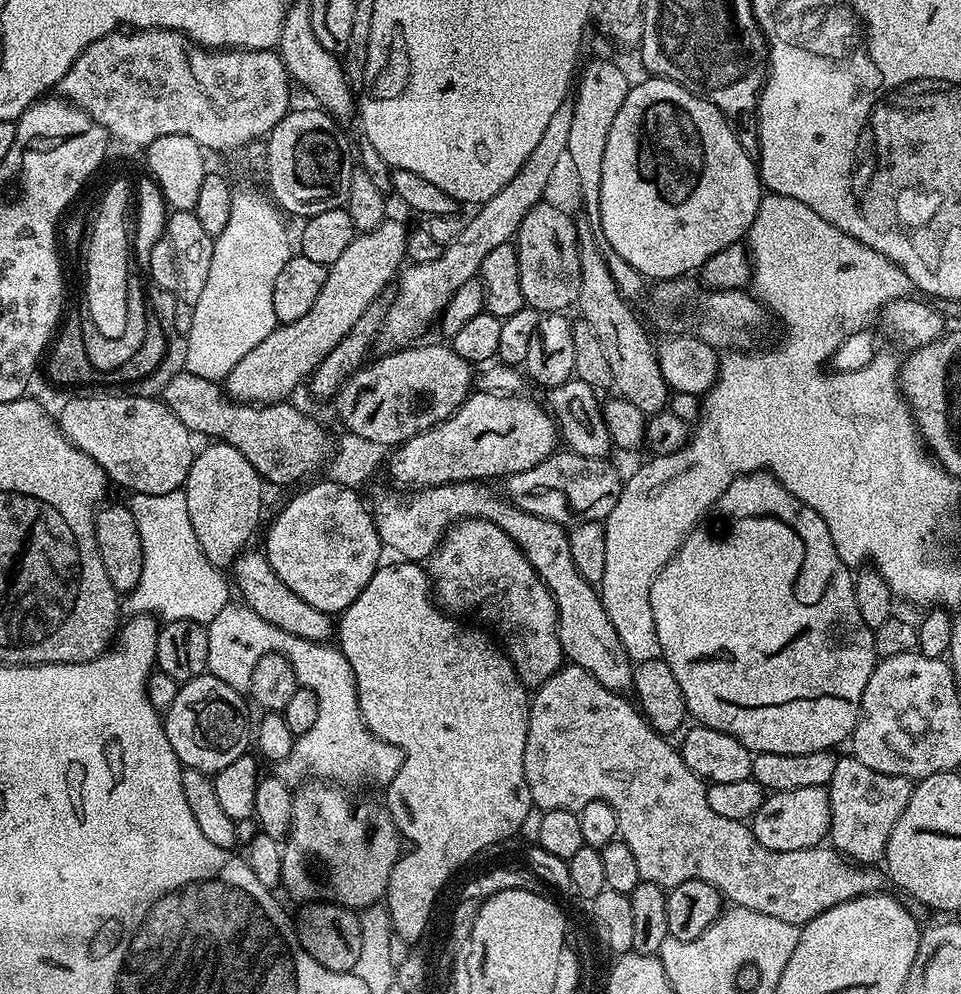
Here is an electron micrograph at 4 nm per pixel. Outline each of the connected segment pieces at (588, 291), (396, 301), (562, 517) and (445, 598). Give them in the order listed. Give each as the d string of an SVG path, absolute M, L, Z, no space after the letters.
M580 218L575 223L581 260L581 286L576 300L578 309L580 308L579 315L589 324L590 330L602 344L603 353L610 362L614 388L620 391L617 393L623 399L634 402L634 406L638 406L638 410L645 414L665 411L670 389L658 366L656 344L640 325L639 318L628 309L629 301L614 282L610 266L606 266L604 252L596 245L597 233L590 230L587 219Z
M565 102L558 106L554 118L550 118L550 123L546 125L538 146L534 146L530 158L522 162L522 170L518 170L518 174L514 174L514 178L510 178L510 182L506 182L506 186L502 186L502 190L494 194L494 198L479 205L477 212L480 213L449 244L445 243L441 247L440 256L434 258L434 262L409 263L399 273L394 284L396 297L391 297L382 329L382 340L389 344L387 346L389 349L399 350L417 343L423 337L420 335L431 324L433 327L437 323L440 313L450 302L454 290L458 290L462 282L477 279L486 254L490 254L494 246L507 244L516 236L527 212L544 199L543 190L546 188L549 172L552 171L552 164L555 164L561 148L568 146L570 142L571 117L571 103Z
M560 450L538 462L538 466L507 477L503 491L513 506L526 510L526 514L538 514L538 518L550 518L565 526L581 520L603 522L608 519L610 510L614 510L622 487L622 476L608 463L607 459L595 460Z
M465 518L453 524L444 533L436 551L427 561L426 571L436 603L445 612L457 618L464 618L468 612L469 621L477 620L472 622L477 625L485 624L480 626L498 637L499 643L508 653L510 662L516 667L520 681L529 689L539 688L546 682L546 678L554 675L565 663L564 647L560 641L560 619L550 590L542 582L534 566L530 566L526 554L522 554L519 546L512 541L510 534L506 534L494 522Z

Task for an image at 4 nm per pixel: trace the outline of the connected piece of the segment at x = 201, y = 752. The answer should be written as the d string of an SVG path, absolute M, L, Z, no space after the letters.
M214 675L183 681L174 694L174 702L162 716L170 750L174 750L184 768L209 774L221 772L234 758L249 751L254 724L251 719L248 721L248 708L249 701L241 692Z

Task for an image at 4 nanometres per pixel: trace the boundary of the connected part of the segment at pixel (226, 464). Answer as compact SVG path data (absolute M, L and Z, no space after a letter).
M208 442L208 445L197 451L192 459L190 474L183 486L183 494L186 498L186 510L190 514L190 526L194 526L194 538L198 538L198 546L202 554L218 570L231 569L232 563L240 557L240 553L249 547L252 535L260 524L260 515L264 512L264 488L265 481L258 470L247 460L241 450L223 442Z

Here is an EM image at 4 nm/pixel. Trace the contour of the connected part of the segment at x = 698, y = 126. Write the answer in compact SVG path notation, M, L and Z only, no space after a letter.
M644 79L648 80L642 81L641 84L633 83L629 87L626 102L622 102L622 110L618 110L618 115L610 126L610 134L606 138L606 154L602 154L600 232L606 238L608 248L626 258L628 265L649 281L678 280L703 268L704 263L714 254L718 254L718 250L726 250L726 246L741 243L747 237L748 228L754 222L754 214L758 214L758 206L762 199L760 173L753 153L744 149L737 129L735 127L732 129L728 125L731 124L729 117L725 116L715 104L696 95L689 88L675 84L673 80Z

